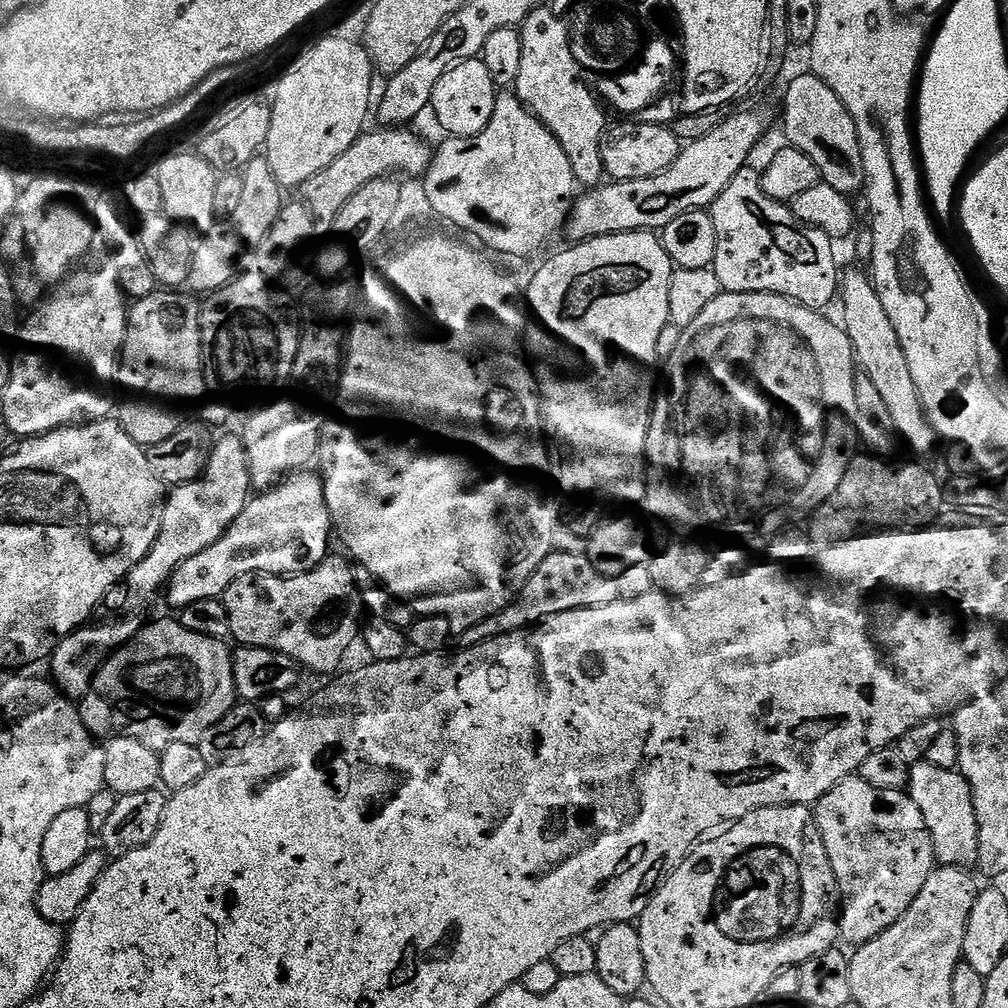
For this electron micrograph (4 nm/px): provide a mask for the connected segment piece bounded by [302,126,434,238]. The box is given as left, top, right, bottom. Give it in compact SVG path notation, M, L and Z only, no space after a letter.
M376 126L373 132L368 130L359 136L354 146L346 150L346 154L338 154L338 158L334 158L334 162L330 162L326 170L306 178L302 185L302 203L314 218L317 237L324 238L331 233L334 218L338 218L342 206L346 206L346 202L350 202L350 198L354 198L354 194L358 194L358 190L366 186L366 182L400 171L409 172L416 178L423 177L432 161L434 148L412 130L408 126Z

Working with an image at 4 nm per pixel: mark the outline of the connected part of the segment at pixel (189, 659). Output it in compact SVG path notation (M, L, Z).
M179 619L160 620L141 627L133 640L109 655L92 679L90 690L79 705L80 717L89 732L97 738L125 736L134 738L161 753L174 742L199 745L201 738L238 703L232 666L233 649L223 640L190 634Z

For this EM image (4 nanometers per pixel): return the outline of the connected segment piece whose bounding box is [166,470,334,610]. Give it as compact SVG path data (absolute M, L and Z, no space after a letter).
M301 470L287 476L275 488L261 491L249 499L246 510L234 518L230 530L218 538L214 546L190 558L190 562L182 562L178 570L172 573L172 579L166 585L166 597L176 610L188 608L194 602L218 600L234 582L243 576L300 576L304 572L312 572L327 560L330 555L328 543L334 540L334 529L330 510L326 506L324 481L312 470Z

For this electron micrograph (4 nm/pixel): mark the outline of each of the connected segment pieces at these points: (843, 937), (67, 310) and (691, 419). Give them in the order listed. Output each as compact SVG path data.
M859 774L848 776L834 790L830 790L815 804L816 825L822 834L830 866L834 870L839 899L842 901L840 922L840 940L843 943L859 946L878 938L918 898L926 878L930 878L933 868L937 867L932 835L922 818L922 810L912 801L907 791L877 790L870 782L863 780Z
M105 262L97 268L84 268L80 266L58 285L58 290L40 301L31 309L32 317L28 320L28 325L24 329L21 327L20 340L24 343L24 349L20 353L15 353L10 364L8 373L8 385L2 394L4 400L4 424L19 438L31 438L34 436L45 436L47 432L53 432L59 428L67 428L74 424L93 424L96 420L106 420L113 415L112 412L112 388L108 384L116 384L122 371L122 353L124 350L124 339L128 333L128 313L130 311L129 297L124 295L122 286L118 280L118 270L115 264Z
M721 291L718 298L714 298L714 302L710 302L710 306L706 306L706 310L702 310L702 314L698 314L698 318L694 318L694 322L690 322L690 326L686 326L678 338L678 347L675 348L674 354L670 354L670 358L663 365L664 381L659 381L658 391L655 393L652 402L652 421L650 422L650 430L648 431L648 441L646 442L646 475L648 477L648 495L646 497L646 505L653 512L651 515L657 521L665 520L668 524L677 524L680 528L729 528L733 532L733 537L744 538L740 536L748 536L751 532L756 532L760 528L760 524L773 524L773 529L779 530L789 522L796 522L799 516L807 517L816 511L816 508L822 502L826 502L826 498L830 498L830 494L834 494L834 490L838 490L838 482L842 482L842 474L846 474L848 464L852 461L854 449L852 444L857 443L856 428L852 425L852 415L854 414L854 382L858 371L857 365L854 363L852 355L852 347L850 346L850 338L845 334L843 327L839 323L836 324L832 320L824 317L823 311L807 308L804 304L798 304L795 300L787 300L784 296L775 296L772 292L726 292Z

